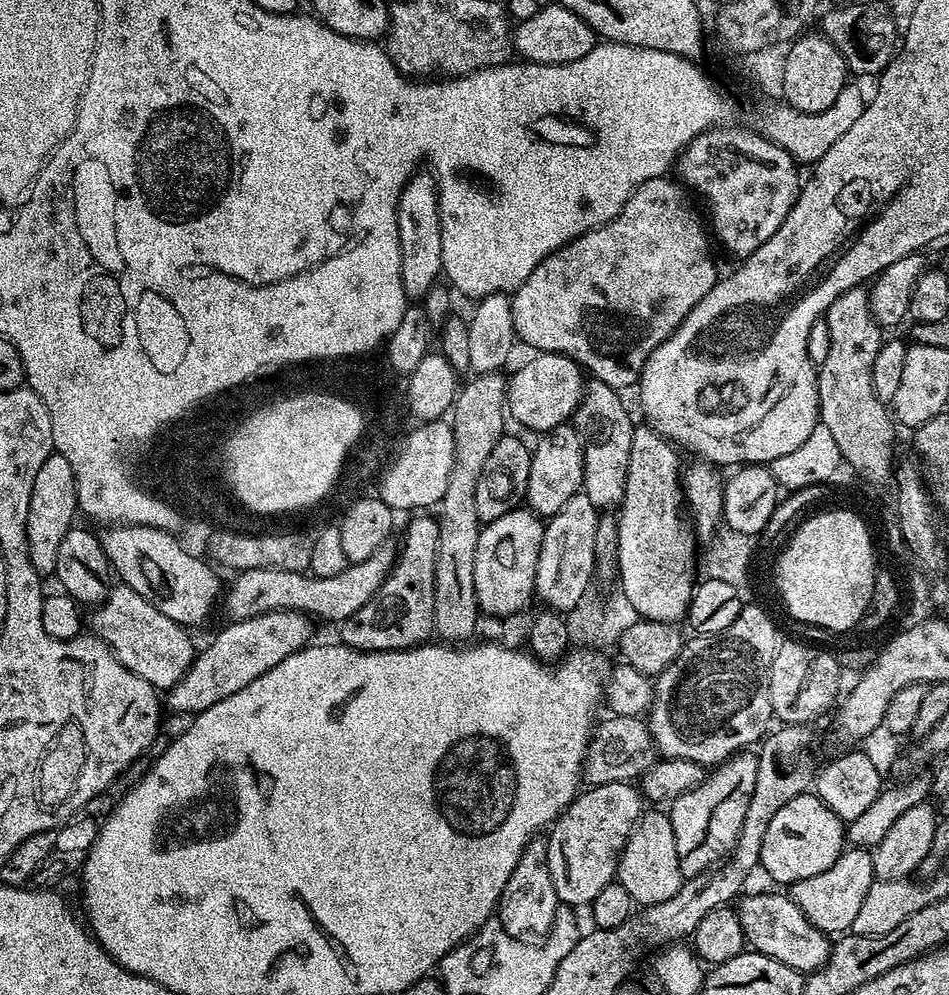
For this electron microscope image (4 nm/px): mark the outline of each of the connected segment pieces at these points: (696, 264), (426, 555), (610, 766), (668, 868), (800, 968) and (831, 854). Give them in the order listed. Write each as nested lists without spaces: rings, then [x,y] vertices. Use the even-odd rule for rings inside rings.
[[[663,175],[642,182],[642,186],[638,186],[638,190],[634,190],[634,194],[626,202],[626,206],[622,206],[622,210],[613,220],[594,230],[582,233],[576,240],[572,240],[550,253],[539,262],[524,284],[511,293],[513,330],[515,339],[520,344],[529,344],[536,352],[557,352],[563,356],[569,356],[584,369],[591,379],[606,382],[606,386],[617,390],[625,390],[624,388],[630,387],[631,384],[633,387],[639,381],[650,354],[654,354],[654,350],[658,346],[662,346],[662,342],[666,342],[666,338],[670,338],[674,334],[674,330],[678,330],[678,326],[686,318],[686,314],[690,314],[690,310],[694,306],[698,306],[698,302],[702,302],[702,298],[706,298],[706,294],[710,294],[710,290],[718,279],[716,260],[712,257],[713,245],[710,243],[709,229],[705,225],[704,228],[700,225],[700,220],[696,217],[696,208],[692,205],[693,197],[690,195],[689,189],[675,179],[672,179],[673,181],[668,179],[667,175]]]
[[[416,514],[411,517],[408,529],[404,532],[404,545],[398,548],[398,559],[392,566],[388,577],[382,582],[380,589],[346,621],[343,621],[339,639],[350,648],[359,652],[397,652],[403,648],[415,648],[431,641],[434,636],[434,586],[436,585],[436,559],[438,558],[437,517],[432,514]]]
[[[615,714],[609,717],[609,720],[601,719],[595,725],[592,741],[588,743],[588,752],[584,755],[582,776],[589,785],[639,781],[658,759],[654,738],[641,717]]]
[[[648,810],[641,815],[625,848],[621,850],[615,879],[622,886],[626,886],[630,898],[640,906],[666,902],[666,898],[674,898],[674,894],[678,894],[682,883],[678,866],[678,846],[674,846],[674,826],[667,811]]]
[[[756,892],[753,896],[739,897],[738,911],[747,947],[753,952],[774,958],[801,974],[811,974],[824,965],[830,947],[829,937],[813,928],[802,910],[792,901],[791,895],[779,896],[776,892]]]
[[[805,794],[790,798],[766,829],[766,838],[762,838],[762,854],[759,867],[768,871],[772,880],[784,886],[791,886],[802,878],[814,878],[822,870],[830,870],[840,853],[846,848],[846,824],[838,819],[834,810],[826,806],[815,794]]]

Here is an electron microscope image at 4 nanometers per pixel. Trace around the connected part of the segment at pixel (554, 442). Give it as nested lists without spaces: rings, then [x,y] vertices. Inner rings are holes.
[[[571,423],[551,428],[537,440],[540,441],[532,448],[530,482],[526,482],[526,504],[537,516],[547,518],[558,514],[558,510],[562,510],[562,506],[566,506],[566,501],[574,498],[574,494],[584,487],[584,442]]]

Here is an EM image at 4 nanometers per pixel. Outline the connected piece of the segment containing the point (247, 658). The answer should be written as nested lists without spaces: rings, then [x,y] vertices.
[[[267,612],[251,616],[245,620],[232,620],[203,649],[197,651],[186,674],[173,688],[167,689],[166,704],[176,712],[195,714],[214,706],[214,702],[222,702],[222,698],[230,698],[230,694],[238,694],[238,690],[246,690],[254,678],[262,678],[266,670],[274,670],[282,658],[290,658],[290,654],[300,652],[309,647],[312,636],[313,621],[302,612]]]

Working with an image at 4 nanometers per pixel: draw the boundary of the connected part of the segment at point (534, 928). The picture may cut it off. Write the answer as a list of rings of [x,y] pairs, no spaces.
[[[533,838],[518,858],[506,890],[502,890],[498,905],[498,919],[506,934],[517,938],[542,938],[552,928],[556,912],[560,907],[547,860],[548,843],[542,838]]]

